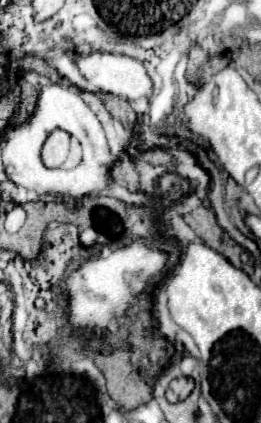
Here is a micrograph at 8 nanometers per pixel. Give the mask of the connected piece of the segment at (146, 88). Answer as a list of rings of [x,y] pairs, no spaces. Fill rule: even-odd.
[[[88,52],[74,54],[74,58],[82,76],[100,92],[110,92],[126,100],[136,100],[140,96],[148,96],[152,90],[152,80],[148,78],[144,64],[130,56]]]

